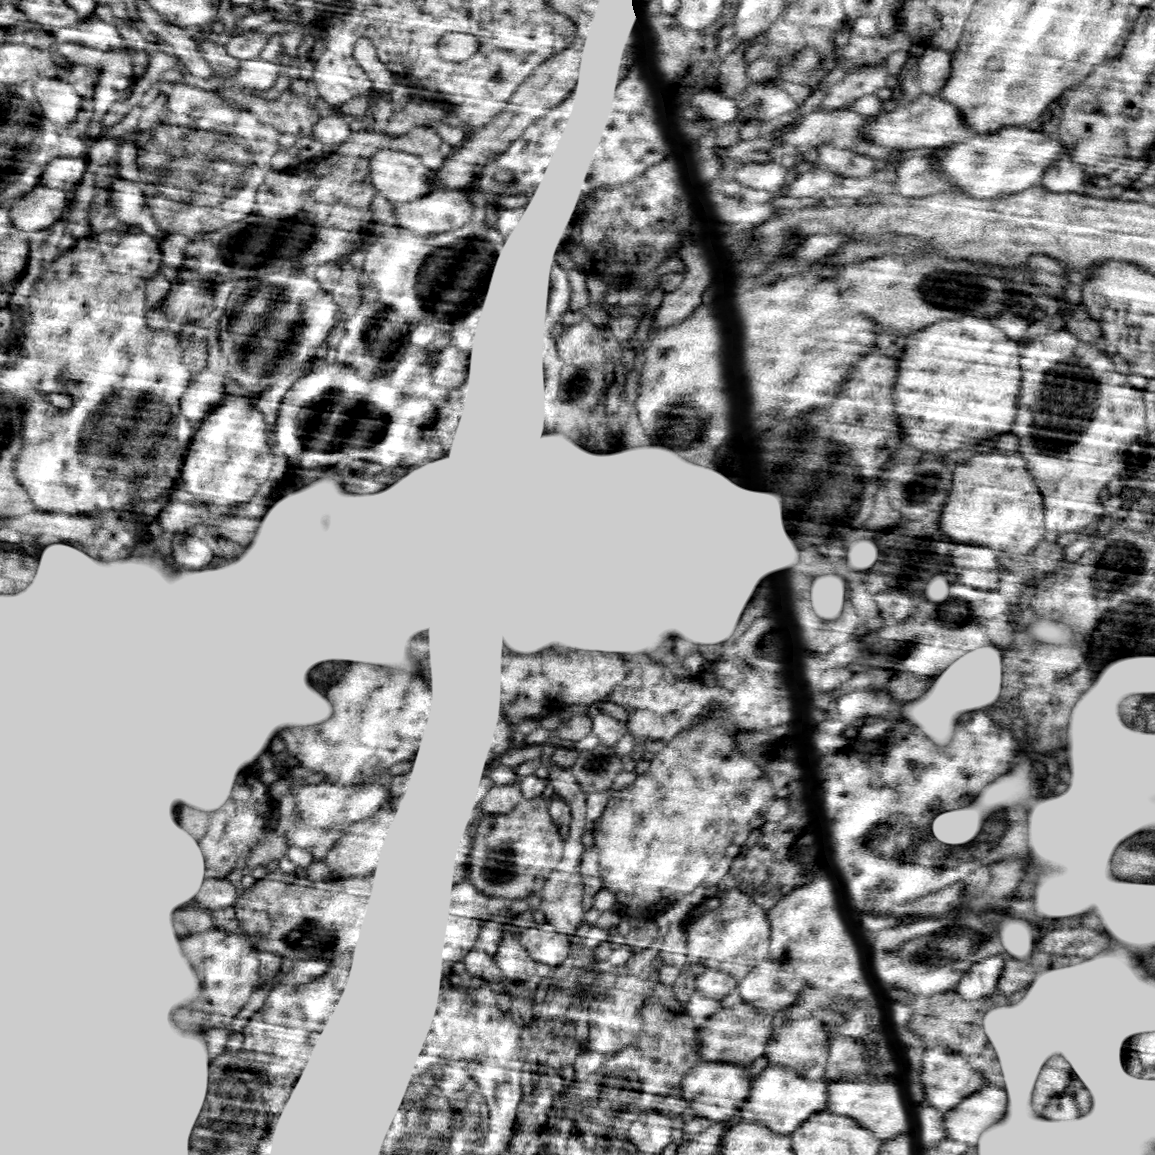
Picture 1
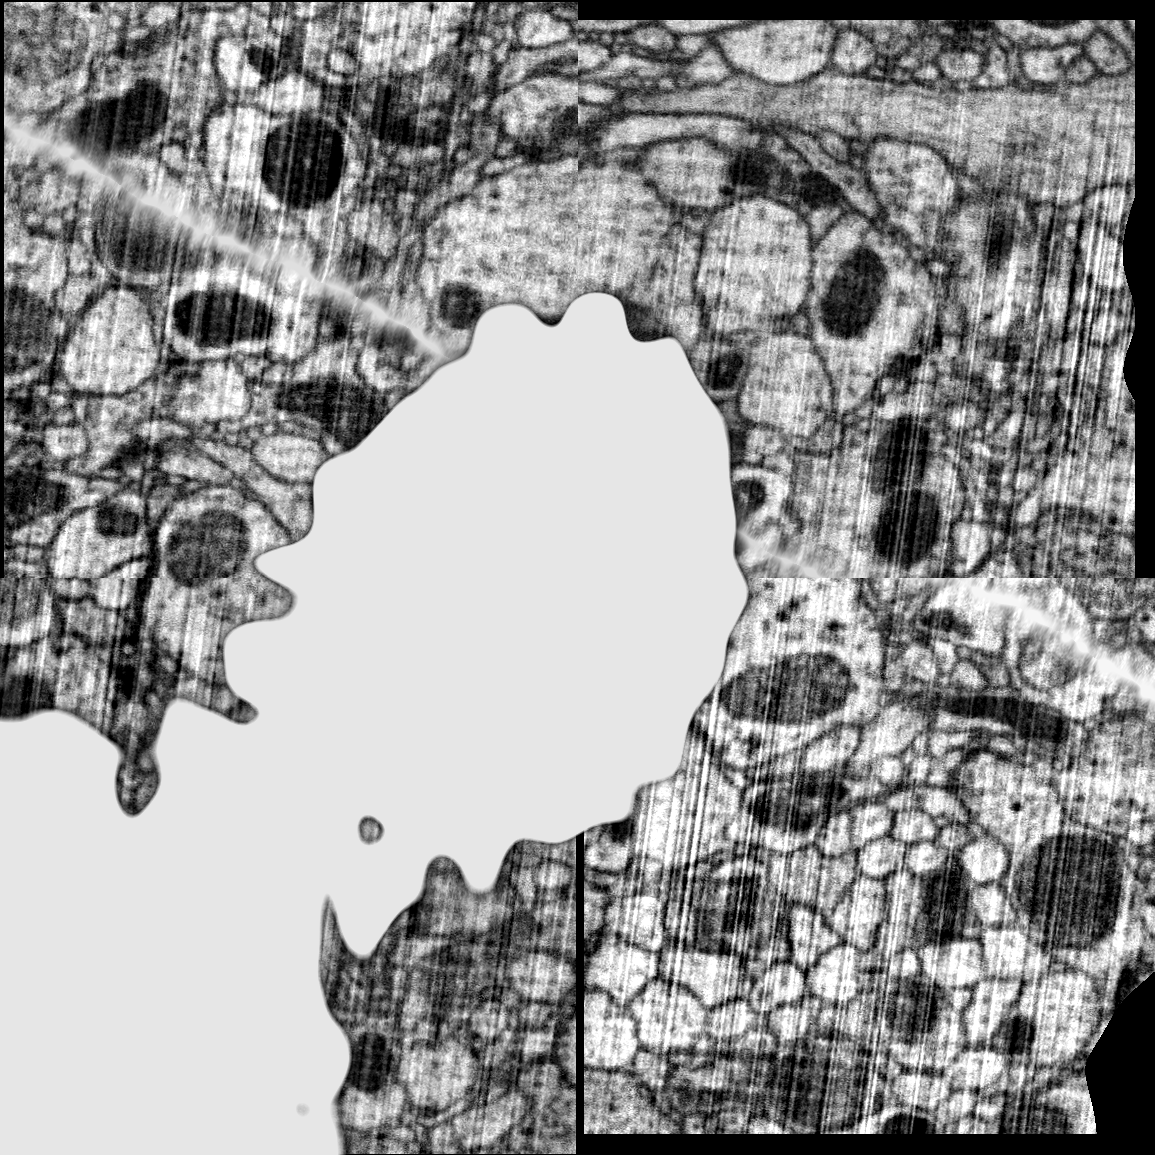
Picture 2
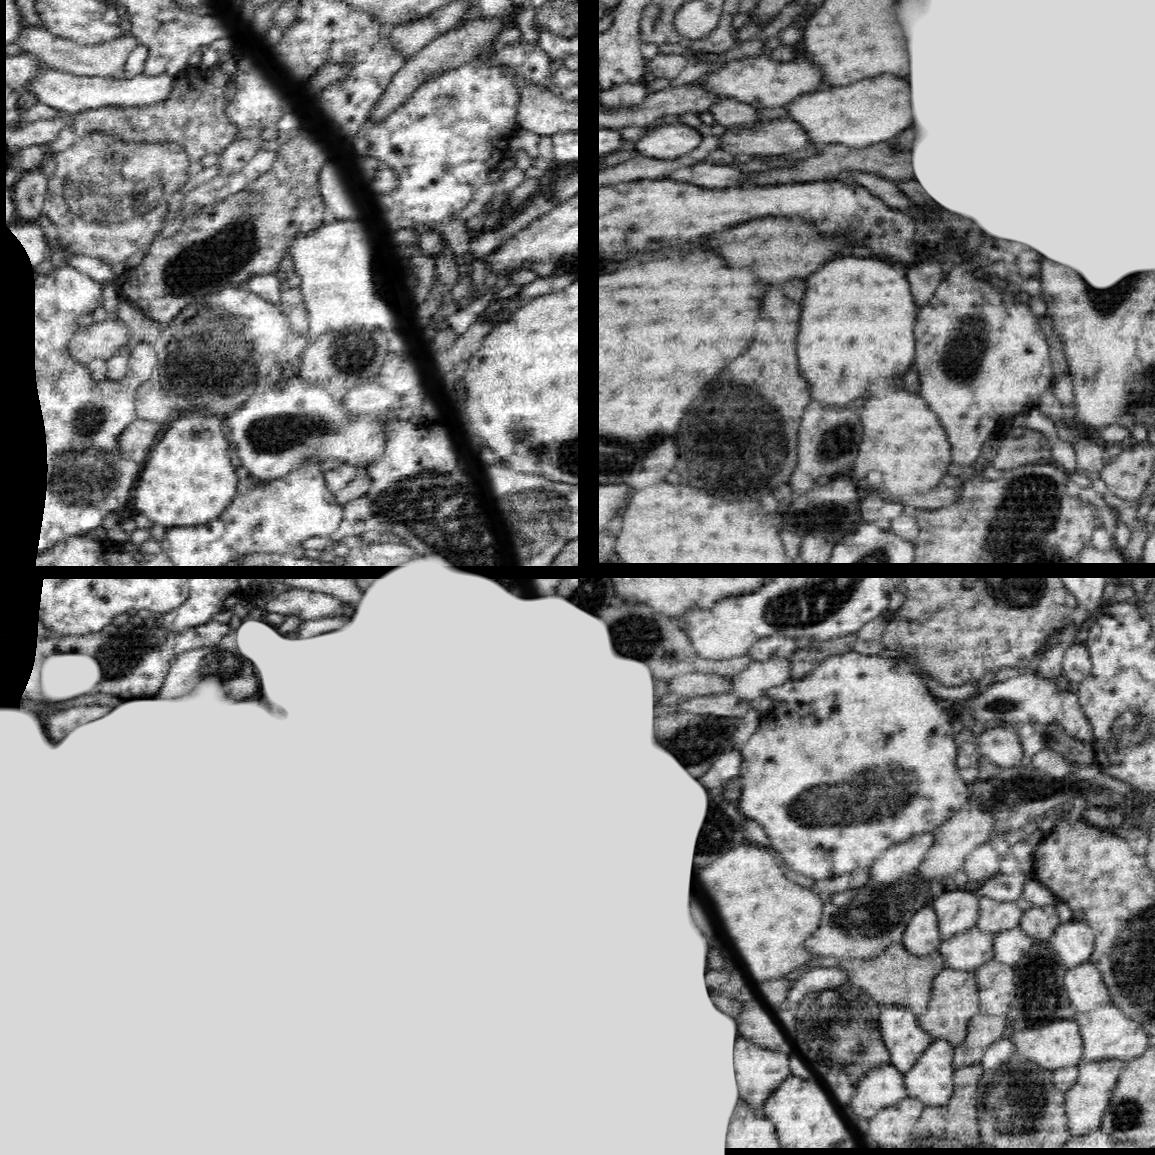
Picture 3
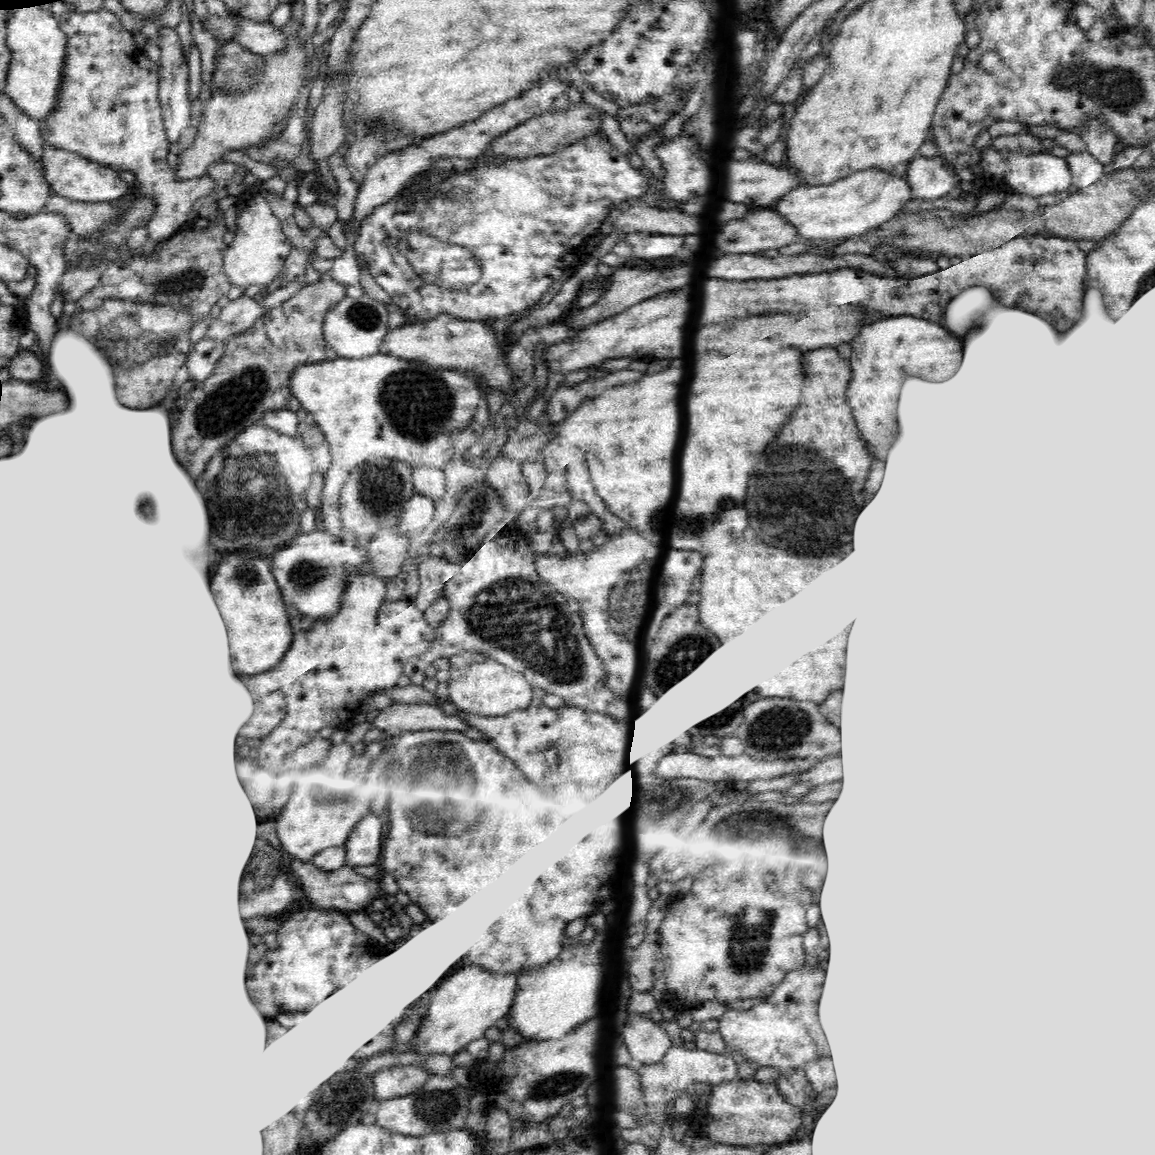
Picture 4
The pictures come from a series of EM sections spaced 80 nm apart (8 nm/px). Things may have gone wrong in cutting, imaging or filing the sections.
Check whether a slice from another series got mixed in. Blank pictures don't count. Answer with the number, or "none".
none

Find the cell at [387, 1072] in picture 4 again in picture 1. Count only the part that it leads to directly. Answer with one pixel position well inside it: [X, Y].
[213, 894]

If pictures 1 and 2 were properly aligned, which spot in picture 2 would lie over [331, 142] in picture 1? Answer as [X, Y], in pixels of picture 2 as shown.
[165, 18]

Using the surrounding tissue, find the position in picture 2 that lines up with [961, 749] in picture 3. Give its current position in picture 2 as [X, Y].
[886, 659]

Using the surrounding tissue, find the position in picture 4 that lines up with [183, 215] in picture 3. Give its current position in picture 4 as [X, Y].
[203, 359]

